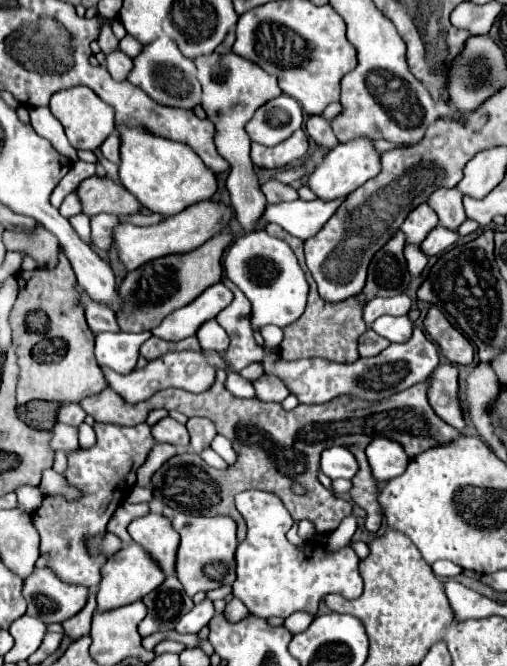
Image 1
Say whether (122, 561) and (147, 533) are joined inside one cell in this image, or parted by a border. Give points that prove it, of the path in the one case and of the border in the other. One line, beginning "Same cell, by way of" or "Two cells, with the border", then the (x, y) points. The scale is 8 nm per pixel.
Two cells, with the border (133, 542), (141, 545), (143, 550), (146, 550), (154, 558), (154, 561), (160, 564), (160, 569), (167, 576)

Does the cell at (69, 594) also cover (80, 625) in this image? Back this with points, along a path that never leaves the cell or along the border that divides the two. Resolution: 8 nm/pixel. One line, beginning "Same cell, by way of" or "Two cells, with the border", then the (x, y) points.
Two cells, with the border (62, 624), (68, 619), (74, 618), (74, 615), (82, 611), (86, 606), (90, 591)

